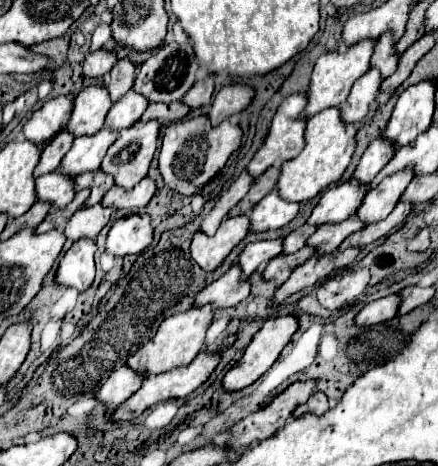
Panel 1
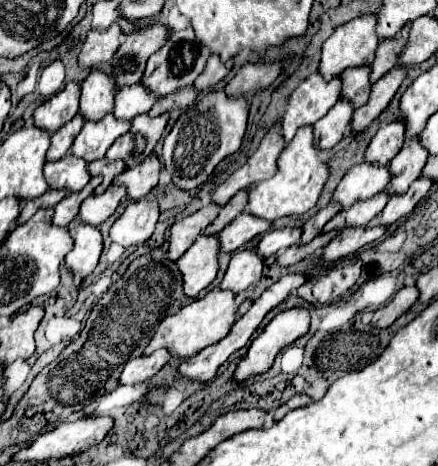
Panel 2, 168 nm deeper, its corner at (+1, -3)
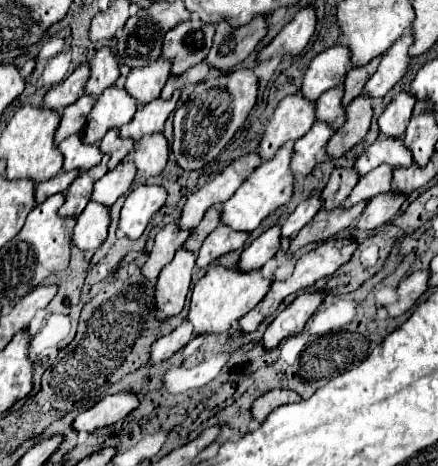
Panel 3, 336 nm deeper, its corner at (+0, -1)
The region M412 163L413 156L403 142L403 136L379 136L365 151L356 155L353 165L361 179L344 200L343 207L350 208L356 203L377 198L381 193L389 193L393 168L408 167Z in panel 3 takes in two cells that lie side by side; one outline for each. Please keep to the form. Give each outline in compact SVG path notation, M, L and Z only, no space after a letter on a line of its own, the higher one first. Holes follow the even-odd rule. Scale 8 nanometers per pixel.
M381 135L365 151L356 155L353 165L360 176L364 176L382 164L396 168L408 167L412 163L413 156L403 142L403 136L391 138Z
M382 164L375 167L369 174L361 176L350 195L344 200L343 207L350 208L356 203L377 198L381 193L389 193L392 187L393 167Z

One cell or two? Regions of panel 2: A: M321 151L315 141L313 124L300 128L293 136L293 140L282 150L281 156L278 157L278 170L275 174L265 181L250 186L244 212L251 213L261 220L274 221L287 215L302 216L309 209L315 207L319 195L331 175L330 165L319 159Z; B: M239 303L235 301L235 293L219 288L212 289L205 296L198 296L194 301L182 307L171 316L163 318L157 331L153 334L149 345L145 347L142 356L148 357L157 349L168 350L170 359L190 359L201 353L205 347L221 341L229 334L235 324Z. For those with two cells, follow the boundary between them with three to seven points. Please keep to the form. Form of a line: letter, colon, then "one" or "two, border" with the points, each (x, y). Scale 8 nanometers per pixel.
A: one
B: one

